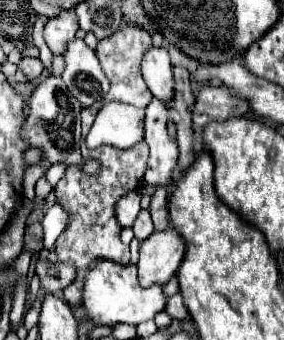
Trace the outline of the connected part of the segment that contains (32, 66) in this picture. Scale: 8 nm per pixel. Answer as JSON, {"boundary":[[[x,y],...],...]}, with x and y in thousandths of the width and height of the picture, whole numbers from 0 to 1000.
{"boundary":[[[81,168],[81,174],[67,179],[60,203],[67,203],[67,209],[81,209],[81,215],[88,215],[88,226],[95,226],[102,238],[123,238],[123,232],[144,221],[144,209],[151,209],[151,185],[144,185],[137,174]]]}

